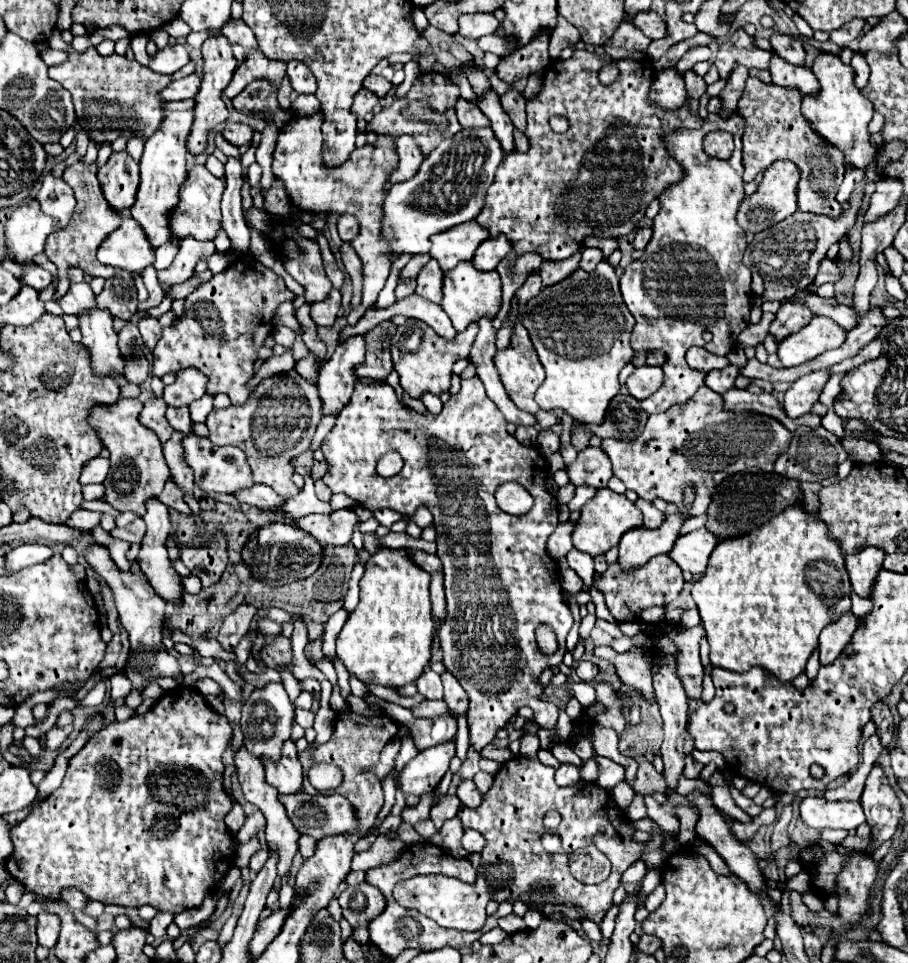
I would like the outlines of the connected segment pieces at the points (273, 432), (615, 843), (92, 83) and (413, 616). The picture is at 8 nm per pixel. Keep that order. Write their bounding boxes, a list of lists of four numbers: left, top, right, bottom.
[[206,370,322,498],[394,758,644,932],[48,48,172,130],[336,548,434,688]]

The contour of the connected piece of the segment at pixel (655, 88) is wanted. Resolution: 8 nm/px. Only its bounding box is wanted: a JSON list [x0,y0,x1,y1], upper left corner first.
[650,70,686,110]

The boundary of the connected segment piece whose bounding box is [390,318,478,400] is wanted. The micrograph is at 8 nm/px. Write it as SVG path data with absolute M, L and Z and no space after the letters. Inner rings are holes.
M410 318L404 326L398 326L396 334L390 340L390 354L392 354L394 370L400 376L402 390L410 398L418 398L418 400L426 392L430 392L434 396L448 392L450 378L452 378L452 366L456 360L468 356L476 332L478 332L478 324L470 324L466 328L466 332L460 332L456 336L456 340L452 340L452 344L448 344L448 340L440 340L440 336L436 336L432 332L432 328L428 328L424 322Z

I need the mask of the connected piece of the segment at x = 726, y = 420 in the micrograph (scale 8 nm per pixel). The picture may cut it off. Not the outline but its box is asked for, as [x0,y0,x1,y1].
[602,386,792,518]

